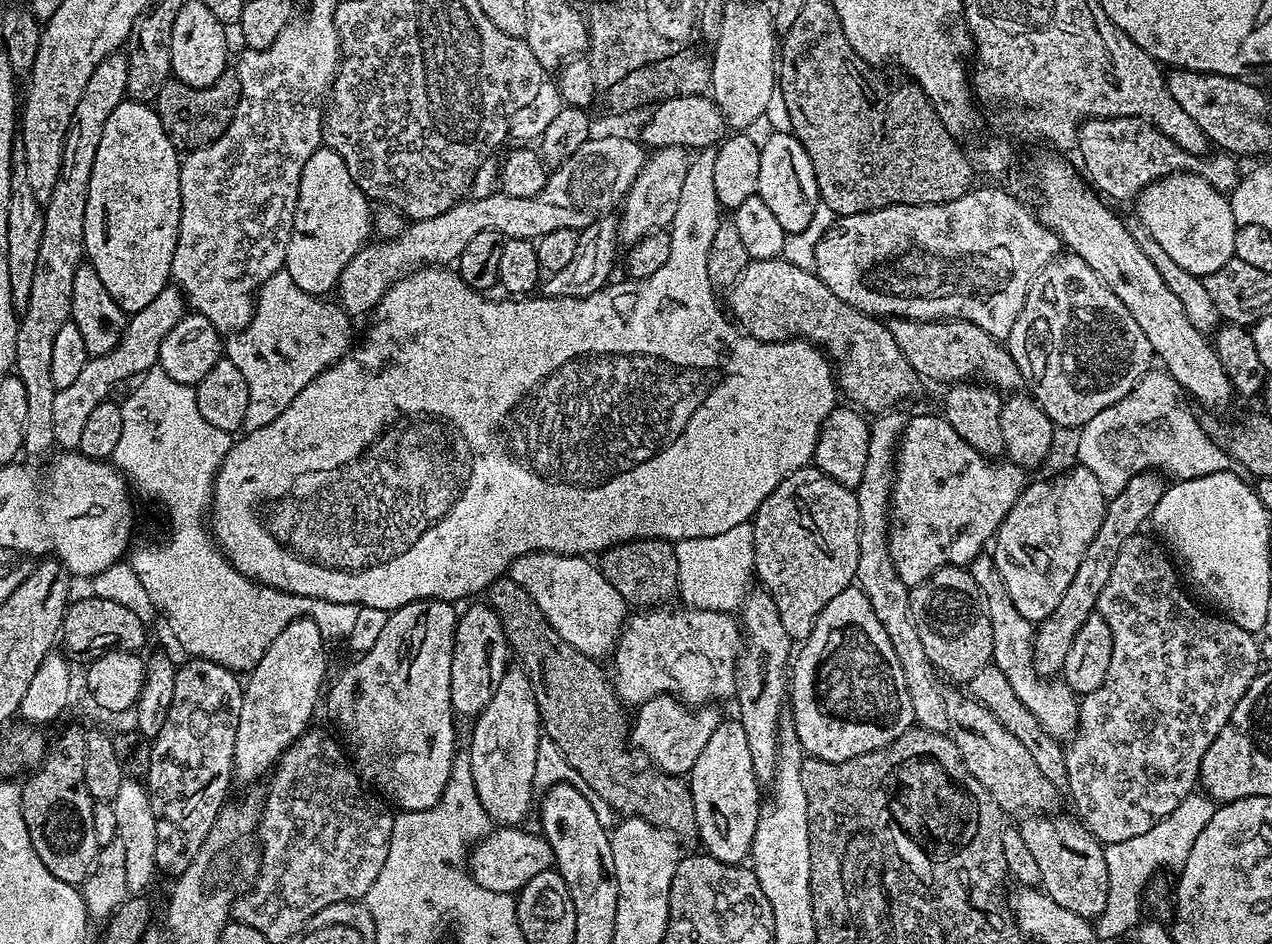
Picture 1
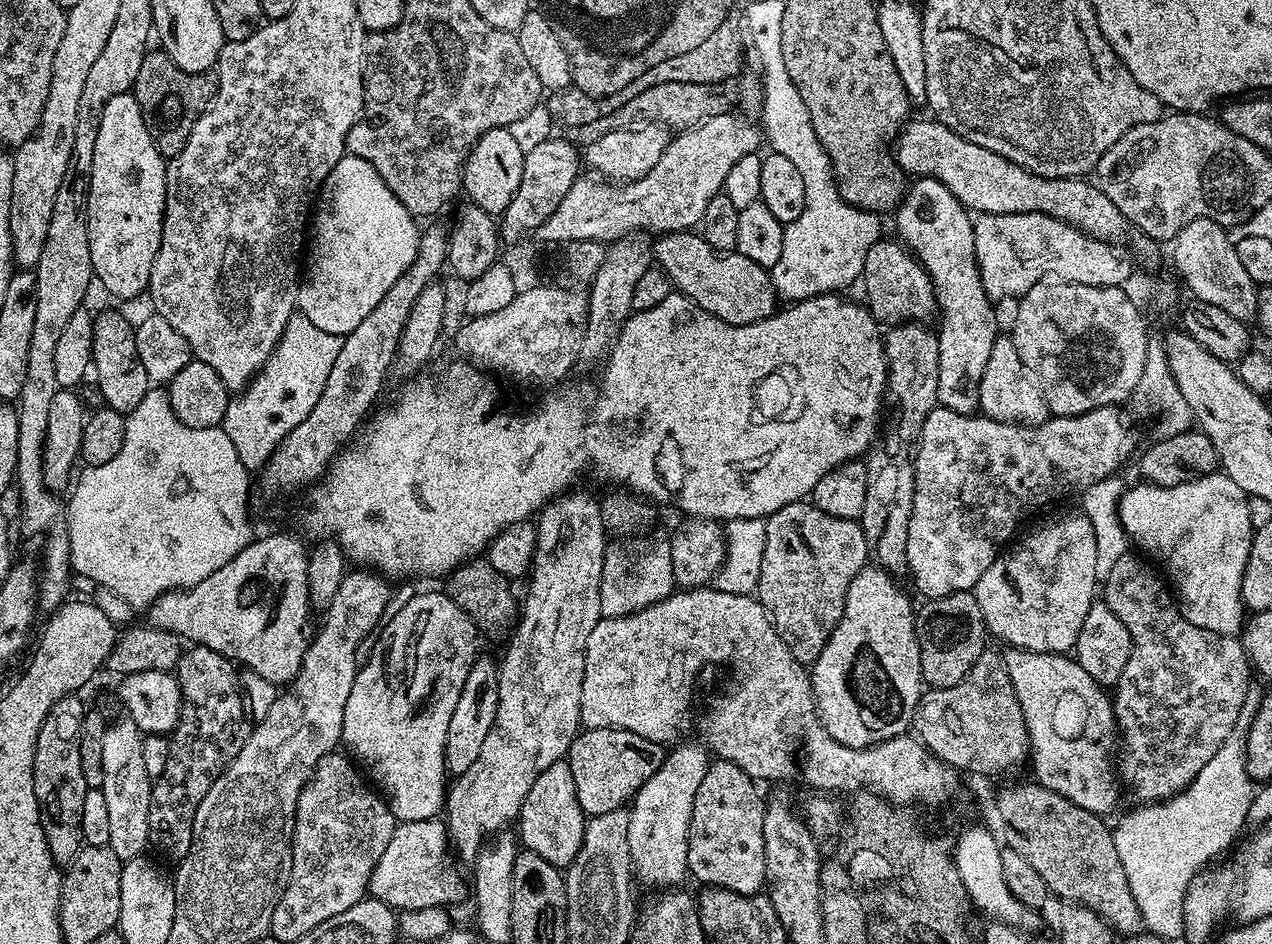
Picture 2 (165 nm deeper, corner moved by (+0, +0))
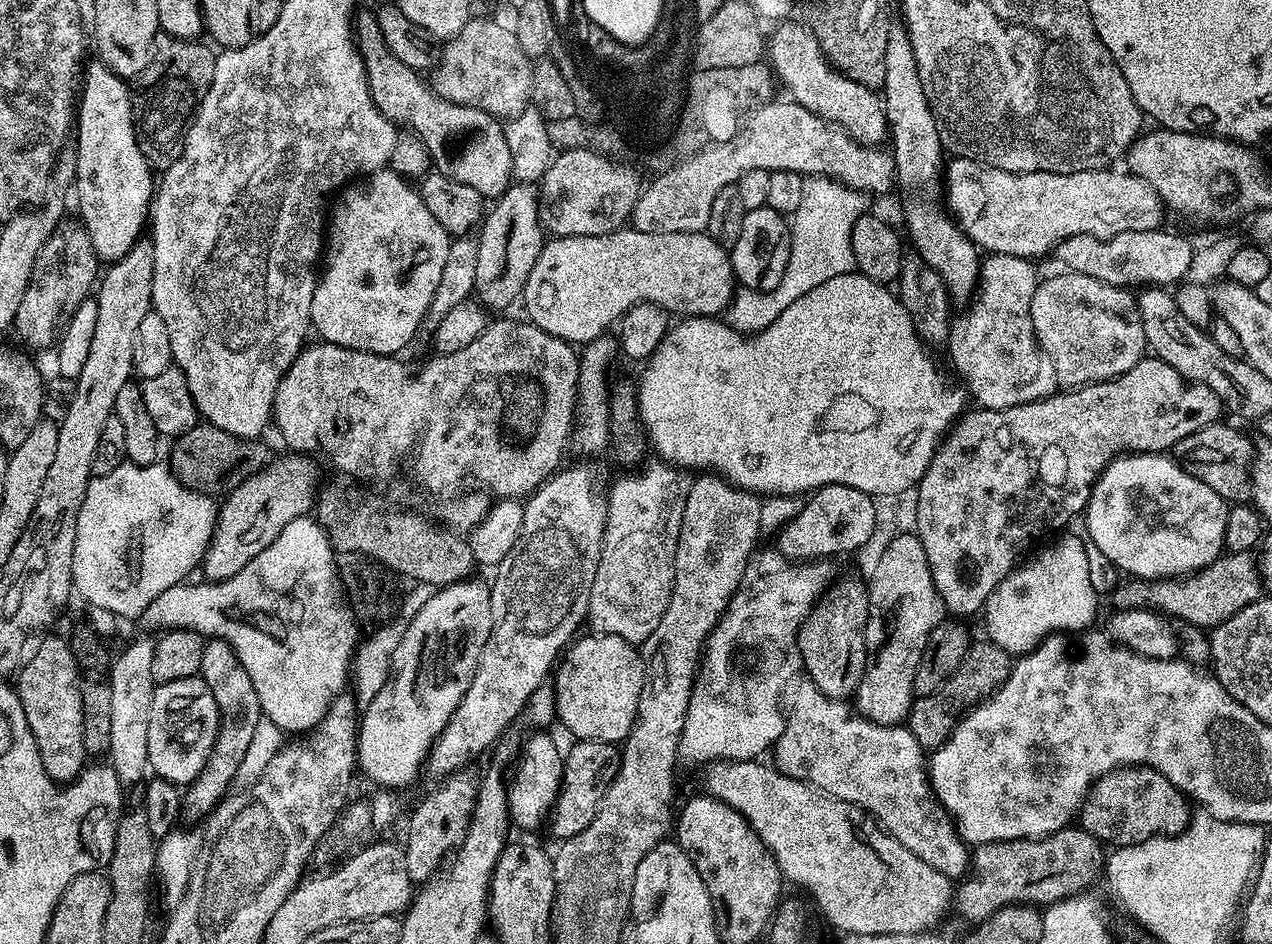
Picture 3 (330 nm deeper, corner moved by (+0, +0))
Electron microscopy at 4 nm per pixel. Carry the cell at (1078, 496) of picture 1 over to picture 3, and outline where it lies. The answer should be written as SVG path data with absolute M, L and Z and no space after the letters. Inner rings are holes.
M1059 536L1041 552L1034 553L1032 557L1029 555L1023 562L1017 563L1011 574L1002 578L1000 585L984 603L982 617L984 616L984 628L988 631L985 632L987 639L1013 657L1019 658L1032 651L1050 635L1083 631L1096 616L1096 588L1092 585L1092 564L1088 561L1089 545L1076 536Z

